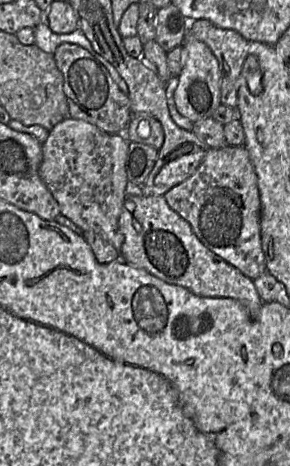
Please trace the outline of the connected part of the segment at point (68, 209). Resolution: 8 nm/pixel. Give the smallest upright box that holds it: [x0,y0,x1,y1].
[39,118,129,251]

